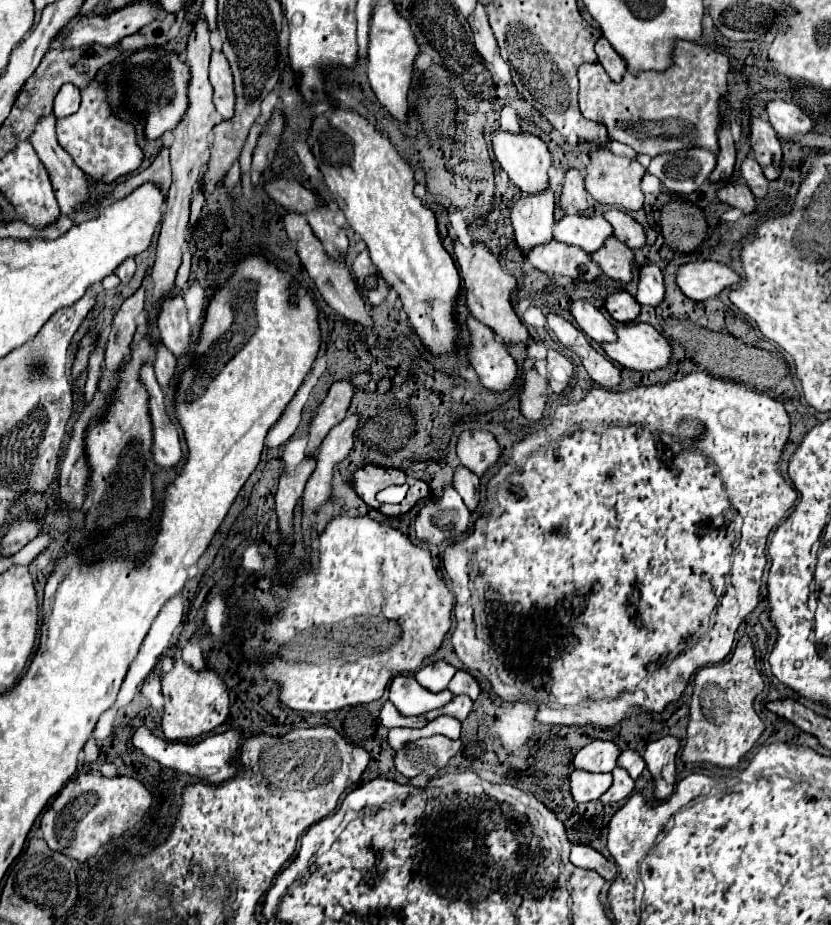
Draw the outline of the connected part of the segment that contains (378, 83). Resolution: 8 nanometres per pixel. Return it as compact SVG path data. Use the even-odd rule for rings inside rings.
M394 2L378 6L370 20L368 80L370 80L370 86L372 86L378 102L384 108L388 108L388 112L400 122L406 122L406 112L408 112L406 96L408 96L408 90L412 84L412 74L414 74L412 66L414 66L414 58L416 58L418 50L420 48L410 30L410 22L398 14Z

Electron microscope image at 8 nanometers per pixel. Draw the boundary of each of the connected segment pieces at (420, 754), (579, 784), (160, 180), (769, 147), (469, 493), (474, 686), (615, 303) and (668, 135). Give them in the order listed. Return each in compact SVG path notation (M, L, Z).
M446 736L420 738L396 752L394 766L406 778L414 778L418 774L434 776L458 750L460 740L448 740Z
M572 772L570 774L570 794L576 802L598 800L612 784L610 774L592 774L592 772Z
M164 148L164 150L156 156L156 160L154 160L154 162L152 162L144 172L140 172L138 176L132 176L126 184L116 186L116 190L114 190L114 192L110 194L110 198L106 198L104 202L120 200L120 198L128 196L134 188L142 186L144 182L152 182L152 184L160 186L164 192L168 192L170 176L172 176L172 172L170 172L170 164L168 164L168 148Z
M750 118L750 150L760 164L764 176L768 180L776 180L780 176L782 164L782 150L776 138L774 128L764 118Z
M458 466L454 470L454 480L452 480L456 492L462 496L464 504L470 508L470 510L476 510L478 502L480 502L480 496L478 496L478 486L480 486L480 480L474 472L470 472L466 466Z
M458 670L454 674L454 678L448 684L448 690L452 694L466 694L472 700L476 700L480 696L480 684L468 672L464 672L464 670Z
M614 292L608 294L604 300L604 308L616 322L632 322L640 314L640 304L628 292Z
M676 40L672 66L664 72L626 72L620 82L612 82L600 64L582 64L578 68L578 104L584 118L606 126L610 140L618 140L634 148L638 154L658 156L660 152L676 152L680 148L694 146L708 148L716 154L716 132L720 128L718 100L728 96L728 72L728 56L716 52L714 48Z

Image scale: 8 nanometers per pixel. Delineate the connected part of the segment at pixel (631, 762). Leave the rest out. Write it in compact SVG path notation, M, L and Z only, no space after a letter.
M624 750L620 756L618 756L618 760L616 760L616 766L620 766L620 768L624 768L634 780L642 774L642 770L644 770L644 760L642 760L642 756L638 754L638 752L634 752L634 750Z

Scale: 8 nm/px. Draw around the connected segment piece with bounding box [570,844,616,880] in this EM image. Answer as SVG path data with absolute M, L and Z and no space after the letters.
M574 844L572 852L570 852L570 862L576 868L600 872L600 876L604 876L604 880L612 880L614 874L616 874L616 866L610 860L606 860L600 852L596 852L594 848L590 848L590 846L582 846L582 844L578 846L578 844Z

